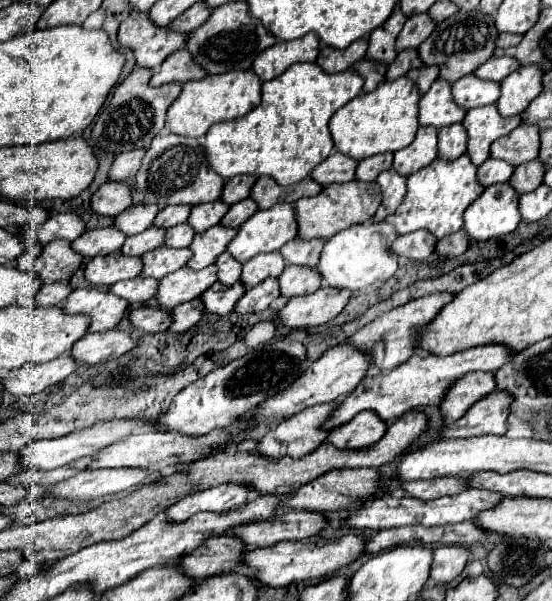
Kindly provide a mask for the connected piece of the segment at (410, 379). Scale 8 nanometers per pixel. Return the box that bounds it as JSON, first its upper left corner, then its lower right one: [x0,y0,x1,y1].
[321,345,513,431]

